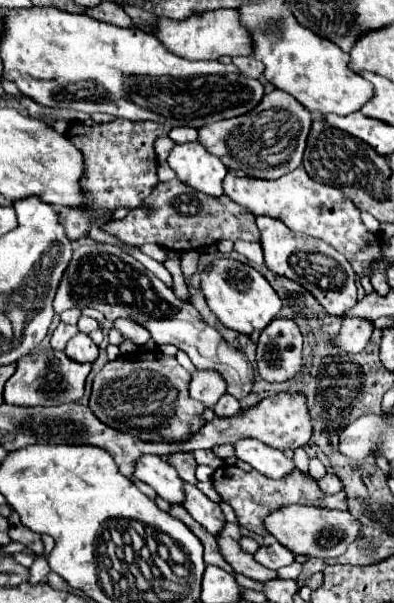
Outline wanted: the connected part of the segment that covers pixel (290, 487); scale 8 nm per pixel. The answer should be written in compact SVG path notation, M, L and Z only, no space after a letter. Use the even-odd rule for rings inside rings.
M221 466L215 470L213 474L213 484L215 490L221 494L221 498L225 502L231 504L231 508L237 514L237 522L255 532L255 534L267 534L263 528L263 520L267 514L271 514L273 510L279 510L283 506L291 506L291 504L303 504L303 506L317 506L317 508L337 508L337 510L347 510L347 498L345 492L339 494L325 494L317 482L313 478L303 478L297 470L283 480L271 480L271 478L263 478L259 472L251 470L251 472L243 472L237 466Z

